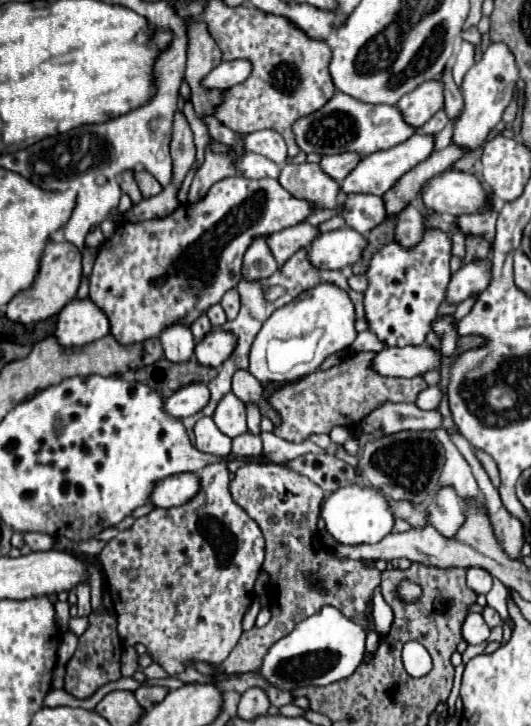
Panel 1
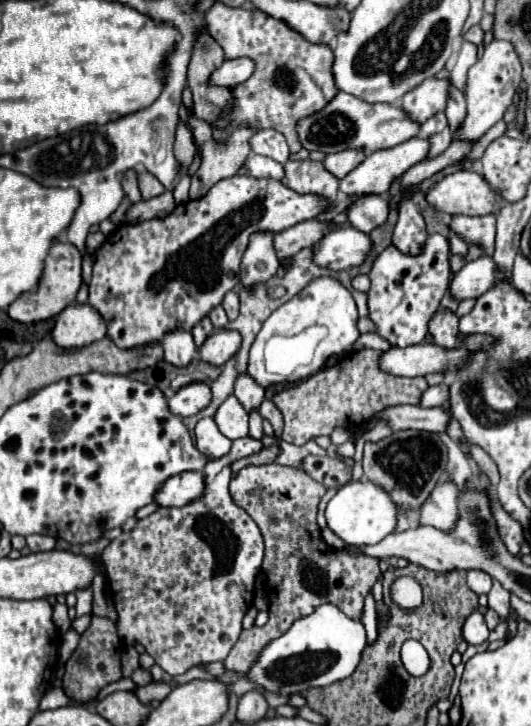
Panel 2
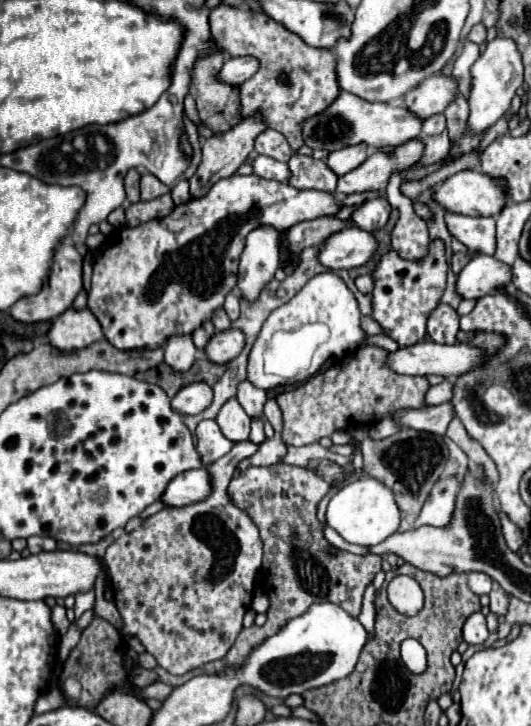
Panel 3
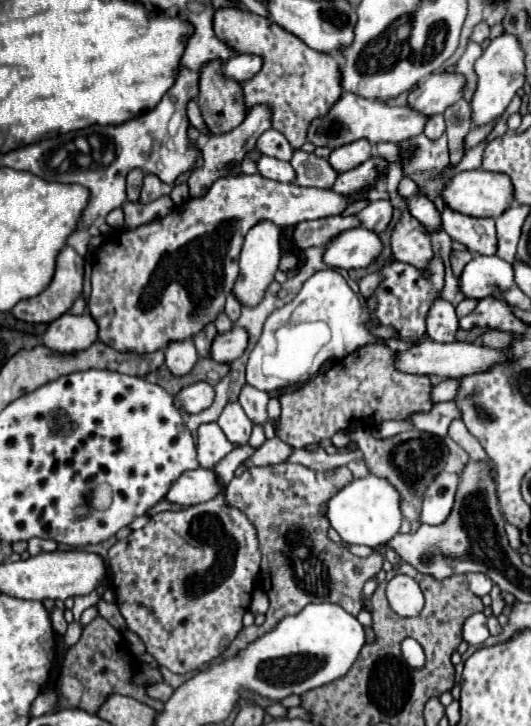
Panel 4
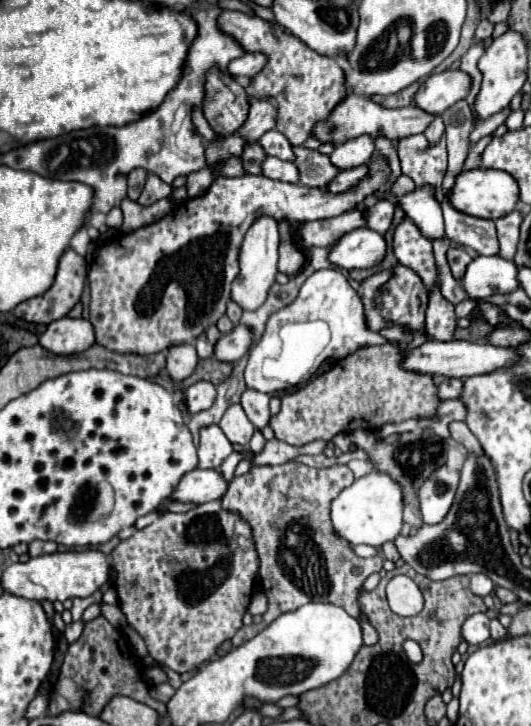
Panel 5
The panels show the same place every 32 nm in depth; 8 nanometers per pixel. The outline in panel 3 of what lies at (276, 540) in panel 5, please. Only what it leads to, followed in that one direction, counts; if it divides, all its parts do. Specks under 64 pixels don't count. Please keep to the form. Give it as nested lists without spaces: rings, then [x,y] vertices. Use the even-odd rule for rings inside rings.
[[[274,464],[274,466],[264,466],[264,468],[250,466],[232,478],[232,482],[228,486],[230,502],[234,506],[238,506],[240,510],[244,510],[260,530],[260,538],[262,538],[262,546],[264,546],[262,574],[266,578],[266,590],[268,590],[266,594],[270,598],[270,608],[266,612],[268,620],[264,626],[260,626],[260,628],[252,626],[252,628],[242,630],[242,638],[240,636],[236,638],[234,646],[228,650],[228,654],[224,658],[226,664],[238,664],[240,660],[244,660],[244,656],[250,652],[250,648],[260,644],[260,640],[264,640],[264,636],[272,636],[272,632],[276,632],[276,628],[280,628],[280,624],[284,624],[284,620],[290,620],[292,616],[300,616],[300,612],[304,612],[312,604],[332,602],[332,604],[338,604],[340,608],[344,608],[354,618],[360,614],[364,588],[382,570],[382,566],[380,566],[382,558],[374,556],[374,554],[354,556],[346,550],[338,550],[324,538],[324,528],[316,518],[316,510],[318,510],[318,502],[328,492],[330,492],[330,484],[324,478],[320,478],[316,472],[312,472],[308,468],[300,468],[300,466],[290,466],[290,464]]]

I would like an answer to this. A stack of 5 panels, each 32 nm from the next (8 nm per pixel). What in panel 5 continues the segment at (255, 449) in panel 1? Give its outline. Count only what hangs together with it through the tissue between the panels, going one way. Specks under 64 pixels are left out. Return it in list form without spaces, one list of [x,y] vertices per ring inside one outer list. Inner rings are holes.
[[[232,452],[232,456],[228,456],[228,460],[220,466],[220,472],[224,472],[224,476],[228,476],[228,480],[234,478],[234,468],[240,462],[240,458],[242,458],[240,452]],[[220,500],[200,504],[184,514],[162,514],[154,524],[122,540],[110,556],[118,604],[128,624],[144,638],[150,656],[162,666],[180,674],[198,670],[216,654],[216,648],[242,626],[242,616],[250,604],[254,578],[258,574],[258,552],[250,526],[238,514],[222,510]]]

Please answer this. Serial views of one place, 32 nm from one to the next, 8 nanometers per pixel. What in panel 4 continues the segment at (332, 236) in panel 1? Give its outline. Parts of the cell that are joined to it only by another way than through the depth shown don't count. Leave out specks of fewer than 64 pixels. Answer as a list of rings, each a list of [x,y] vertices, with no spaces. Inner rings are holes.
[[[362,226],[352,228],[336,236],[324,254],[324,262],[332,268],[366,268],[370,266],[382,252],[382,240],[376,232],[366,230]]]

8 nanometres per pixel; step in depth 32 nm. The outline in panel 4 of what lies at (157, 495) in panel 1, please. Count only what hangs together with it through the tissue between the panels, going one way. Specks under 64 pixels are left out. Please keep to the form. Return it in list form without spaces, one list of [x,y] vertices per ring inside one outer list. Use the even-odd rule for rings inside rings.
[[[196,468],[196,470],[184,472],[184,476],[180,476],[180,480],[176,480],[176,484],[172,484],[172,488],[168,492],[168,500],[176,502],[176,504],[192,506],[192,504],[212,500],[222,490],[224,490],[224,486],[218,480],[216,472]]]

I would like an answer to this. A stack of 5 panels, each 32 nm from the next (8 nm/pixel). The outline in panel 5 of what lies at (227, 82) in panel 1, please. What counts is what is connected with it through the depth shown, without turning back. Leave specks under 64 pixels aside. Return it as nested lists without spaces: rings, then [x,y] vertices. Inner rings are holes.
[[[252,52],[252,54],[246,54],[242,58],[236,58],[232,60],[232,64],[228,66],[228,72],[232,76],[246,76],[246,78],[254,78],[264,66],[266,66],[268,58],[266,54],[260,54],[260,52]]]

